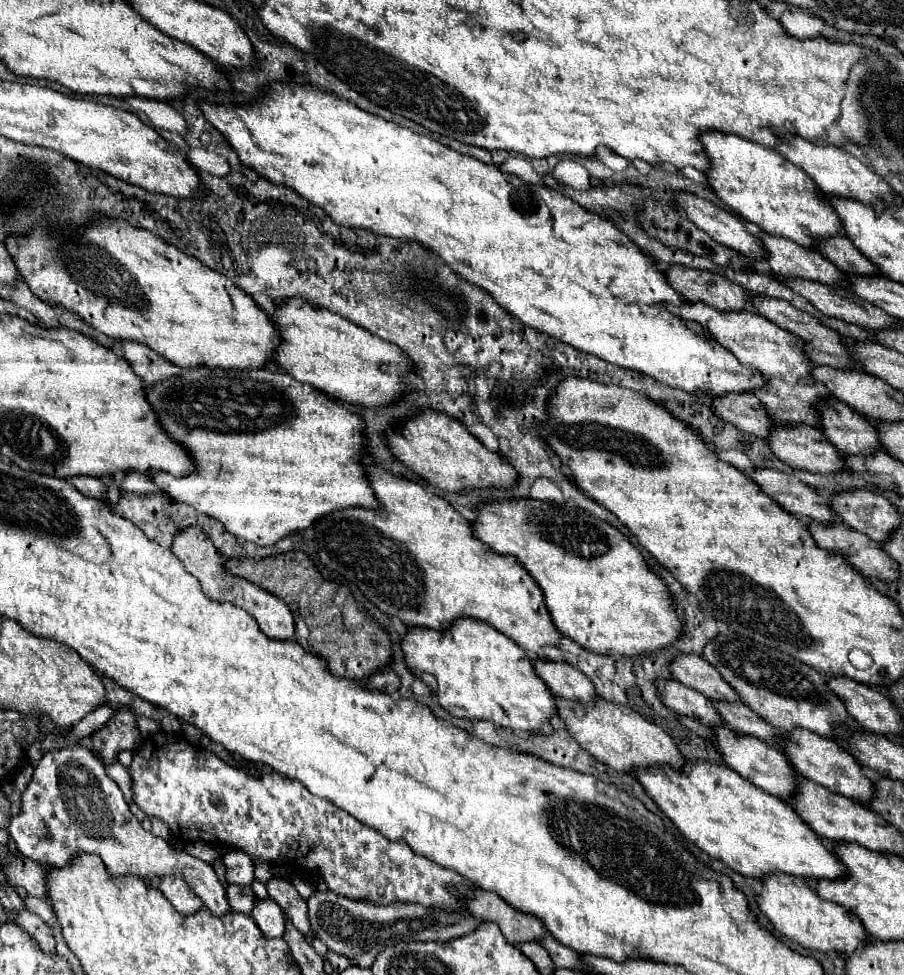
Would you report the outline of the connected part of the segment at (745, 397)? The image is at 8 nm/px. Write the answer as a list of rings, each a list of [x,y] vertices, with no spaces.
[[[730,393],[710,401],[710,409],[722,421],[734,425],[736,429],[756,435],[760,439],[768,437],[770,417],[764,413],[760,401],[750,393]]]

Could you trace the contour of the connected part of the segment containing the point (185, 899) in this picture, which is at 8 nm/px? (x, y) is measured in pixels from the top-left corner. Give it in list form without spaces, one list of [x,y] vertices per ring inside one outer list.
[[[164,877],[160,881],[158,889],[172,903],[172,907],[182,915],[192,915],[202,909],[200,899],[192,897],[188,885],[184,885],[184,881],[180,881],[180,877]]]

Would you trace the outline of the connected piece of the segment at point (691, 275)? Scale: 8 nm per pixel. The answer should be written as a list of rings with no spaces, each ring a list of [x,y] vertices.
[[[670,265],[666,269],[666,279],[686,301],[704,301],[720,311],[744,309],[748,301],[748,291],[720,273]]]

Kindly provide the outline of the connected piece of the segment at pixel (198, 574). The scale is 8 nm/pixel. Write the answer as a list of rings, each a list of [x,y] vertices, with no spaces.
[[[188,527],[188,529],[178,531],[170,551],[182,561],[186,571],[192,573],[200,581],[202,591],[204,591],[206,597],[210,597],[212,601],[218,601],[218,603],[228,601],[228,603],[244,609],[248,615],[252,615],[256,619],[260,631],[266,637],[272,637],[272,639],[278,639],[278,641],[292,641],[292,637],[294,637],[294,619],[292,619],[292,613],[290,613],[288,605],[284,605],[284,601],[278,601],[278,597],[272,597],[270,593],[264,593],[264,589],[260,589],[258,585],[252,585],[244,579],[226,575],[224,565],[222,565],[224,563],[222,555],[216,551],[212,541],[202,533],[200,527]]]

